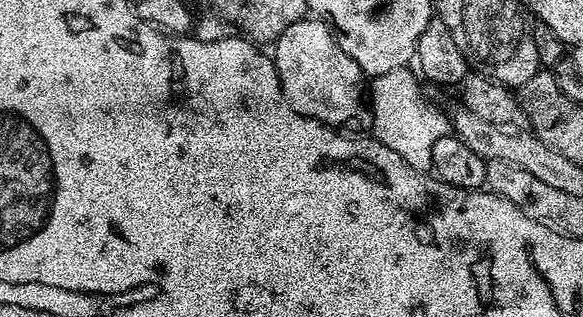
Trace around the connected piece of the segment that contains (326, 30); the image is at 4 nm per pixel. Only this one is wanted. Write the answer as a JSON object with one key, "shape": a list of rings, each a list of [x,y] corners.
{"shape":[[[305,17],[299,19],[294,25],[290,25],[274,41],[276,55],[276,77],[278,80],[278,91],[283,102],[288,107],[307,119],[322,123],[340,123],[357,118],[360,111],[360,79],[362,72],[358,64],[344,52],[336,43],[336,35],[333,28],[325,23],[323,19]]]}

